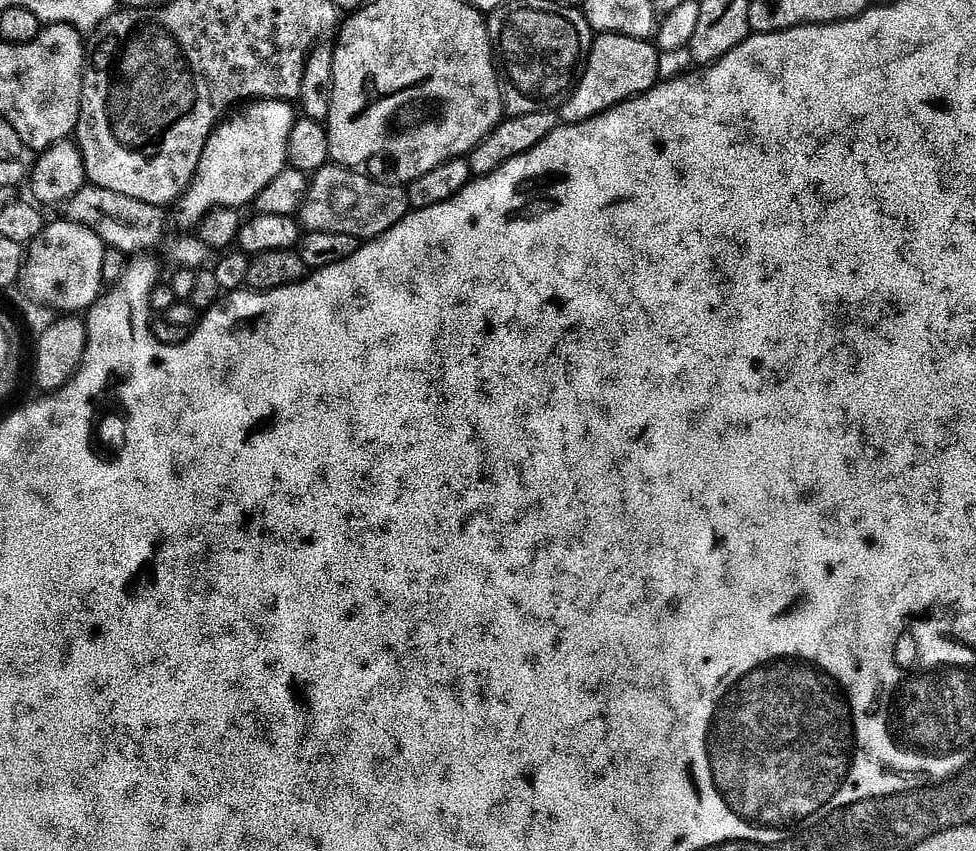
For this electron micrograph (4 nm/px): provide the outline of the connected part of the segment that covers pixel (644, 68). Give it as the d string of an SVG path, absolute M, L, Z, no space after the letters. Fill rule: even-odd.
M613 32L597 35L595 39L592 49L589 52L587 49L582 71L570 95L563 101L565 104L558 108L559 119L564 124L580 124L583 120L589 120L591 116L598 116L616 104L621 104L623 100L641 96L643 92L655 88L658 83L656 75L660 72L662 60L649 51L649 41L619 36ZM583 68L584 73L582 73Z

